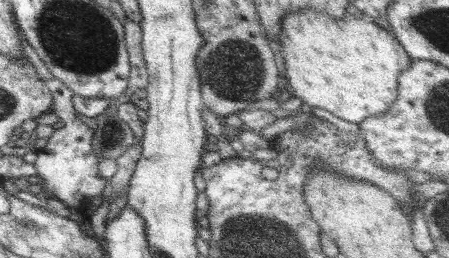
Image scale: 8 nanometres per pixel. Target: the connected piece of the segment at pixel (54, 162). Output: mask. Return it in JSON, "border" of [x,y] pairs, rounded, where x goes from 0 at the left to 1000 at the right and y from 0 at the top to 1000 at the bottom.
{"border":[[[42,120],[42,155],[47,155],[47,182],[51,186],[53,213],[62,229],[60,236],[69,252],[76,256],[76,264],[78,264],[85,295],[89,298],[91,314],[96,314],[96,322],[100,326],[105,345],[109,345],[111,360],[114,360],[114,372],[116,372],[114,430],[118,434],[118,442],[122,442],[122,450],[127,450],[127,457],[131,461],[131,473],[134,473],[134,496],[131,500],[127,496],[127,504],[122,504],[122,512],[118,512],[118,519],[114,519],[114,535],[109,535],[109,543],[105,543],[105,558],[100,558],[100,570],[89,574],[82,585],[82,616],[78,620],[73,643],[80,651],[80,674],[87,678],[94,690],[96,729],[98,729],[98,740],[102,744],[105,756],[109,756],[109,752],[118,756],[122,771],[136,775],[136,783],[140,783],[149,802],[160,806],[160,810],[178,806],[176,795],[180,791],[180,810],[183,810],[185,779],[198,775],[198,767],[212,767],[212,760],[227,760],[229,736],[232,736],[234,721],[238,717],[236,698],[229,686],[225,686],[225,678],[220,678],[220,663],[216,655],[216,640],[220,632],[220,612],[207,589],[207,570],[205,570],[205,554],[203,554],[203,539],[207,539],[209,504],[203,504],[203,496],[196,496],[185,477],[185,465],[176,461],[178,442],[167,430],[167,419],[163,415],[163,395],[158,391],[158,380],[163,380],[163,372],[167,372],[167,360],[163,353],[154,349],[145,333],[145,326],[140,326],[140,318],[136,318],[136,310],[131,310],[129,302],[122,302],[118,291],[114,291],[114,279],[100,256],[100,244],[87,225],[87,217],[82,217],[82,205],[78,202],[78,194],[73,194],[73,182],[69,182],[69,174],[65,174],[65,163],[60,163],[60,155],[56,155],[56,140],[47,136],[45,120]]]}

